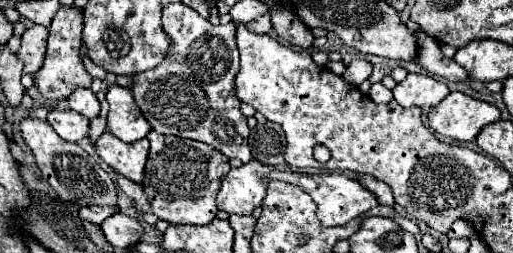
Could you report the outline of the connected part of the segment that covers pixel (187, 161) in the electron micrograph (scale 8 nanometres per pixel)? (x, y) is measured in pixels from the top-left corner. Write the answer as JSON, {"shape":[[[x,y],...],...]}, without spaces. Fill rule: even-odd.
{"shape":[[[149,131],[147,135],[151,149],[145,165],[143,191],[147,195],[151,213],[171,225],[207,225],[217,215],[215,197],[221,187],[223,177],[229,173],[229,159],[199,141],[161,135],[157,131]]]}

